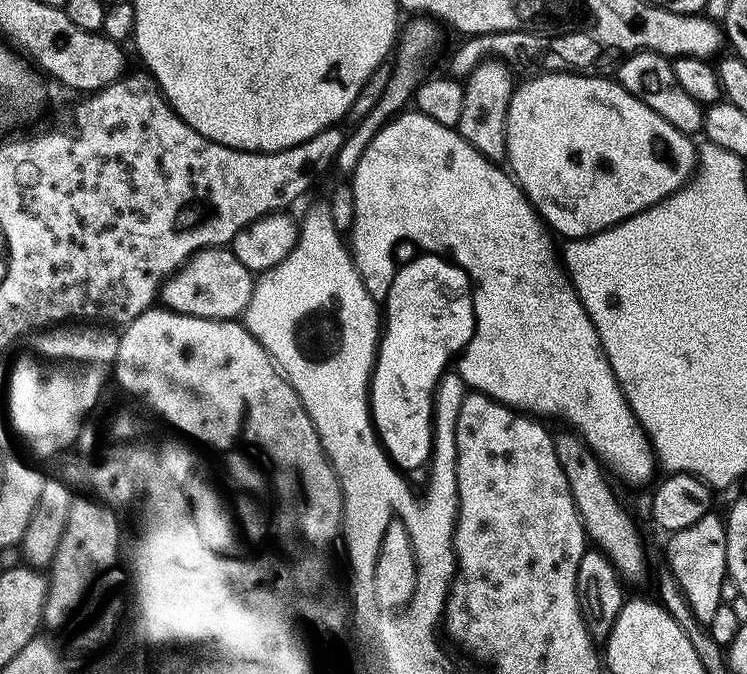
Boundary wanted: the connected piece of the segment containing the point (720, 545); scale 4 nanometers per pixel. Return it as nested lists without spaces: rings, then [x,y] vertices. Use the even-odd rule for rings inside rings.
[[[713,512],[688,530],[673,533],[668,544],[669,569],[690,600],[695,617],[706,626],[712,625],[718,610],[724,606],[724,586],[729,579],[727,523],[718,516]]]

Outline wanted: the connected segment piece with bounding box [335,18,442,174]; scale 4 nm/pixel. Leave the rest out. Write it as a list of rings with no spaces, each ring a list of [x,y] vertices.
[[[416,18],[413,20],[416,21],[409,28],[407,25],[399,37],[398,51],[394,56],[396,72],[392,75],[390,86],[386,86],[386,94],[382,94],[382,102],[378,102],[374,114],[370,114],[365,120],[359,121],[355,125],[356,129],[351,129],[346,146],[342,146],[342,154],[336,159],[335,167],[348,172],[347,174],[355,173],[362,154],[366,154],[370,142],[374,142],[374,138],[378,135],[380,129],[385,128],[389,120],[401,115],[409,107],[410,101],[416,95],[416,89],[422,83],[420,71],[423,70],[424,63],[435,54],[436,47],[440,44],[440,31],[442,31],[442,28],[437,21],[431,18]]]

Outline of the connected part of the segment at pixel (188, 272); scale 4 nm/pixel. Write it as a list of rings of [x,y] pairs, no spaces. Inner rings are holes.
[[[207,248],[178,269],[160,290],[159,299],[169,312],[207,320],[239,321],[254,298],[257,277],[228,248]]]

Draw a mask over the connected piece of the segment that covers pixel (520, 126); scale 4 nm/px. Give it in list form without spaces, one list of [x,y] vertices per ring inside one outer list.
[[[549,71],[547,74],[541,75],[526,81],[525,84],[523,81],[512,95],[510,114],[508,115],[508,159],[506,164],[516,183],[524,189],[537,212],[543,216],[545,224],[557,237],[565,236],[565,241],[571,242],[602,234],[630,218],[658,206],[666,198],[670,198],[678,190],[685,188],[688,181],[695,176],[698,163],[697,141],[693,137],[682,134],[682,130],[670,126],[670,122],[666,122],[666,118],[654,114],[654,110],[650,110],[650,106],[638,102],[638,98],[634,98],[634,94],[627,92],[615,79],[603,80],[600,76],[594,76],[598,74],[577,74],[575,71]]]

